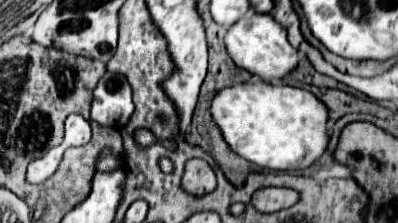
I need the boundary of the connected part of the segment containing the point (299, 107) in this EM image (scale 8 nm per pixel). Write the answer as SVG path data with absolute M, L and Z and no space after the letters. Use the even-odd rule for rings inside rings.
M245 82L235 84L229 88L223 88L215 94L211 102L211 118L221 130L223 140L227 146L241 156L243 160L263 168L263 170L275 170L275 172L287 172L287 170L299 170L309 168L327 148L329 136L327 136L327 108L321 100L317 100L311 92L293 88L287 84L271 86L265 82Z

